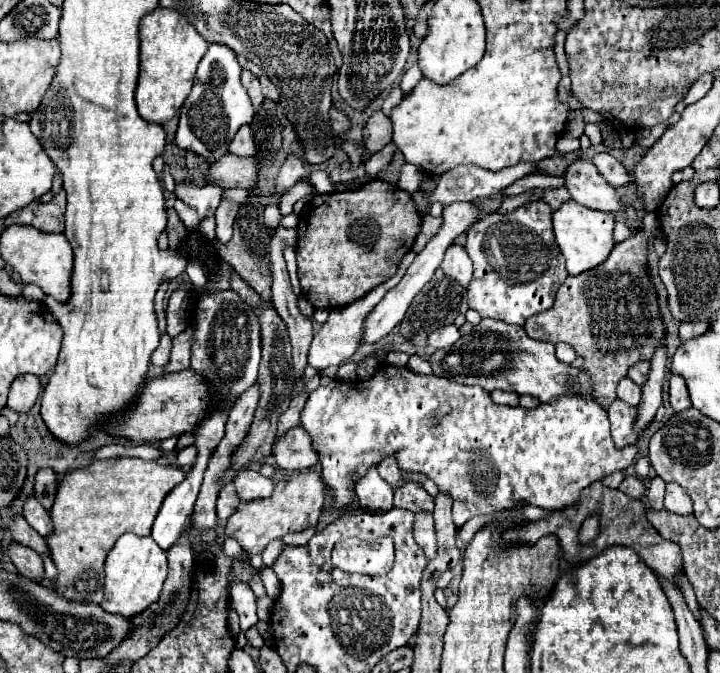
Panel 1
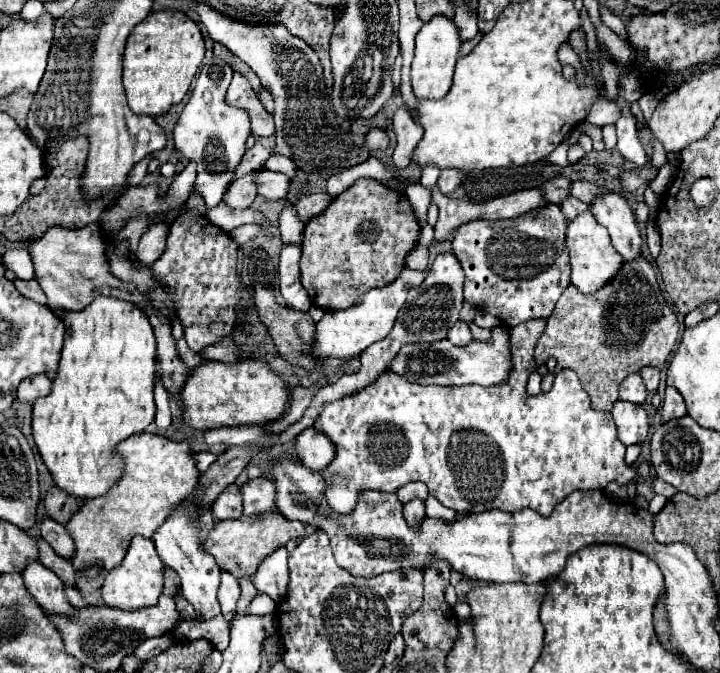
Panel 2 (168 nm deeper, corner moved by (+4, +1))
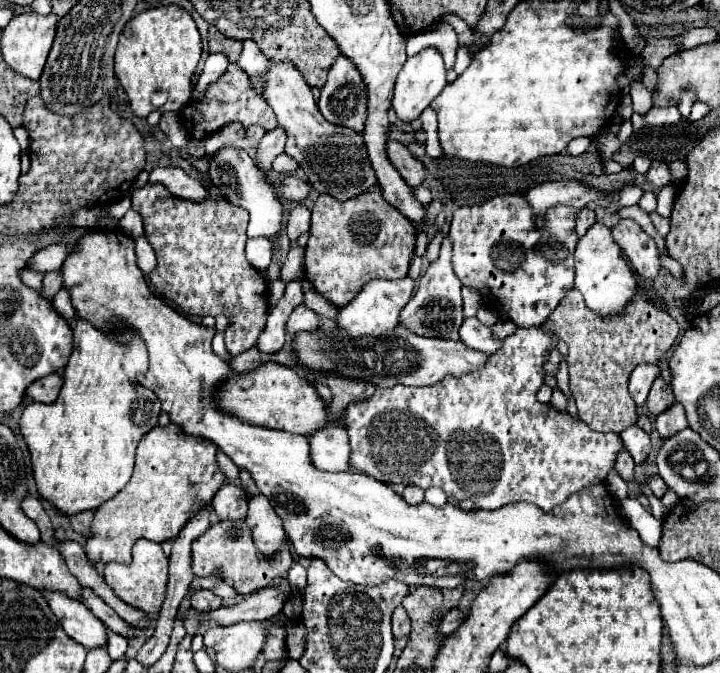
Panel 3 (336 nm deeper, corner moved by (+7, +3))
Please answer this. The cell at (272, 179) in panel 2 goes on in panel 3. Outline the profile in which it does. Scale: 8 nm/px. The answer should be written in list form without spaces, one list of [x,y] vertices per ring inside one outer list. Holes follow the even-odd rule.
[[[285,176],[283,182],[275,184],[281,200],[287,200],[287,202],[301,202],[309,196],[311,192],[311,186],[309,182],[297,178],[297,176]]]

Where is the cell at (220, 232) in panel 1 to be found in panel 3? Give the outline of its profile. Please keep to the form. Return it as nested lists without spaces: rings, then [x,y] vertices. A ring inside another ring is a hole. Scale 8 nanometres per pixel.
[[[281,126],[267,132],[257,146],[257,154],[255,154],[257,168],[261,168],[261,172],[269,174],[271,164],[273,164],[275,156],[279,156],[283,152],[283,146],[285,146],[285,130]]]

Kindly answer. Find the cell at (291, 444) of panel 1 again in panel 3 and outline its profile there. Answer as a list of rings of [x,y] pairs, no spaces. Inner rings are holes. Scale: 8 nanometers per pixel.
[[[329,424],[309,436],[311,462],[319,470],[345,472],[349,470],[349,438],[343,426]]]

